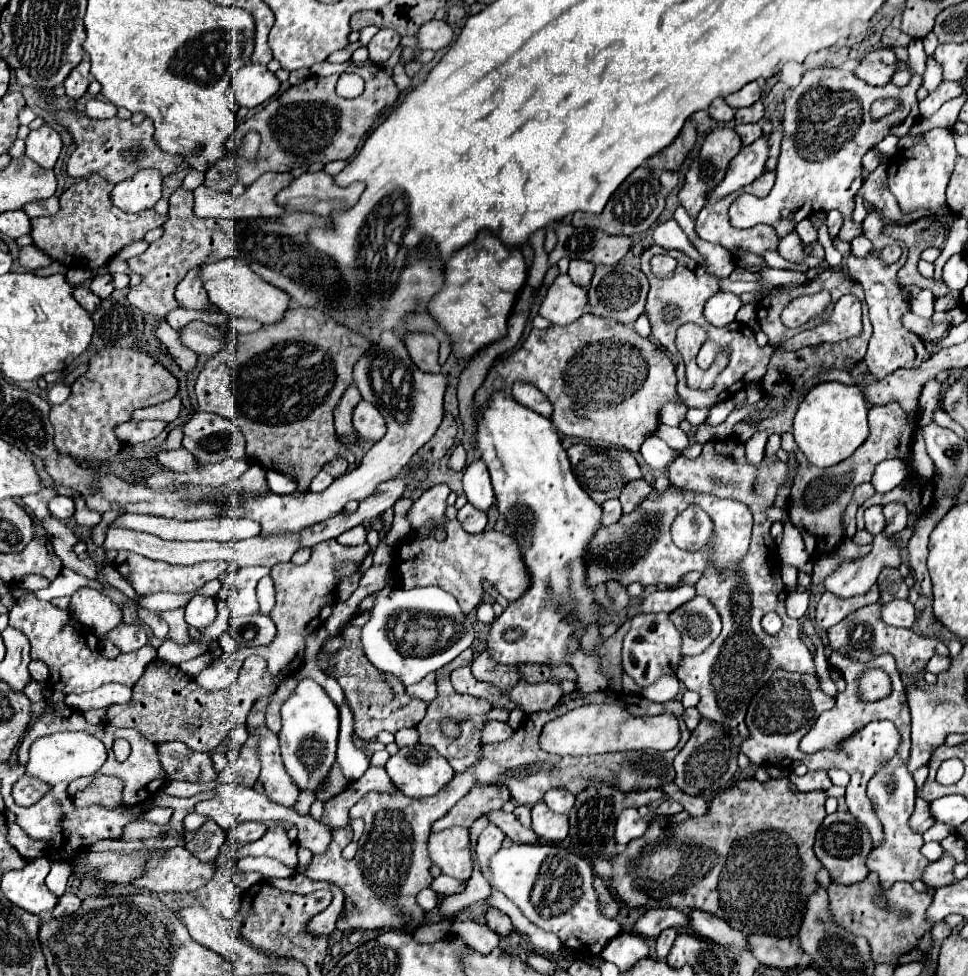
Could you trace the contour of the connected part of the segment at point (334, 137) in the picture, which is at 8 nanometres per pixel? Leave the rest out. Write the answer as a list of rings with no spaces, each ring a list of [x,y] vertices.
[[[349,63],[347,73],[357,73],[365,79],[365,91],[355,99],[341,99],[335,93],[335,83],[339,75],[319,77],[311,75],[301,85],[293,85],[285,91],[285,95],[269,101],[259,113],[255,113],[245,123],[237,125],[229,141],[225,143],[227,151],[233,151],[237,147],[237,137],[243,137],[249,129],[255,129],[261,135],[261,147],[255,161],[237,161],[237,165],[231,165],[231,157],[217,161],[207,173],[205,173],[205,185],[217,191],[229,191],[233,183],[251,185],[257,177],[261,177],[267,171],[283,173],[293,167],[303,167],[309,163],[329,163],[335,159],[349,159],[355,155],[357,145],[361,137],[371,129],[371,125],[379,119],[379,115],[389,111],[393,103],[399,97],[399,89],[393,83],[393,77],[387,73],[385,67],[367,63],[367,65],[355,65]]]

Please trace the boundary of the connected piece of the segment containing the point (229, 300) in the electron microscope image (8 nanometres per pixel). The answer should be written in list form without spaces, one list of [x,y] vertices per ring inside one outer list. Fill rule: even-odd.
[[[227,257],[215,263],[203,263],[199,265],[199,277],[203,281],[205,291],[209,293],[211,303],[227,311],[231,317],[249,317],[259,323],[273,323],[279,321],[279,317],[283,317],[287,309],[287,293],[273,285],[267,285],[259,275],[249,269],[249,265],[239,259]]]

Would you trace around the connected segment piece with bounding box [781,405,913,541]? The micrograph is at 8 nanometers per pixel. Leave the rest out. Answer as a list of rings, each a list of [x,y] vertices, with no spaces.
[[[881,405],[881,407],[871,407],[869,409],[869,437],[867,441],[847,459],[841,461],[839,465],[827,467],[827,469],[819,469],[815,465],[811,465],[803,453],[799,453],[793,435],[791,433],[783,433],[781,435],[781,449],[795,455],[795,461],[799,465],[793,487],[791,487],[791,497],[789,497],[789,515],[795,527],[803,527],[803,531],[807,531],[809,535],[817,537],[819,541],[843,541],[843,513],[847,503],[853,497],[853,491],[857,485],[871,481],[873,471],[877,467],[877,463],[885,461],[885,459],[903,459],[911,447],[911,425],[913,419],[907,417],[903,413],[903,409],[899,405]]]

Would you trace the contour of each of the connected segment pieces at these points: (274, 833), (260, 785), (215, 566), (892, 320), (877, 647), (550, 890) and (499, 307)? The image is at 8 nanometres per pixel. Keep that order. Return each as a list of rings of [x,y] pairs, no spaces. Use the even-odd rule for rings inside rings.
[[[271,825],[259,841],[247,843],[235,851],[237,861],[247,855],[253,855],[253,857],[265,855],[265,857],[281,861],[287,867],[293,867],[293,869],[297,867],[297,845],[289,841],[289,837],[281,825]]]
[[[267,727],[249,729],[249,733],[261,735],[261,745],[257,749],[259,761],[261,761],[261,775],[259,775],[255,789],[263,789],[263,793],[271,801],[293,809],[297,803],[297,797],[299,797],[299,789],[295,789],[295,785],[291,785],[291,779],[287,777],[287,771],[283,769],[277,735],[271,733]]]
[[[117,551],[115,567],[121,573],[121,577],[125,577],[131,583],[137,595],[153,595],[153,593],[195,593],[205,585],[205,579],[219,577],[221,573],[227,571],[229,565],[225,561],[203,561],[185,567],[185,565],[171,565],[165,561],[153,561],[131,551]]]
[[[871,209],[867,213],[865,221],[863,221],[863,235],[873,241],[873,253],[875,255],[871,255],[867,259],[857,259],[857,257],[849,255],[849,259],[847,259],[849,275],[855,277],[855,281],[863,285],[865,301],[869,305],[869,319],[871,319],[871,325],[873,325],[873,337],[869,341],[865,363],[877,379],[883,379],[883,377],[891,375],[895,369],[915,369],[929,357],[927,351],[925,351],[923,341],[915,333],[907,331],[901,325],[901,319],[899,319],[905,311],[909,311],[909,303],[903,299],[903,295],[899,291],[899,285],[897,285],[897,271],[903,267],[903,263],[907,259],[907,245],[903,241],[895,241],[889,235],[885,235],[883,227],[885,227],[885,223],[883,223],[881,215],[875,213],[875,209]],[[891,243],[897,243],[903,249],[903,255],[901,255],[899,261],[887,265],[879,257],[879,253],[883,251],[883,247],[887,247]]]
[[[873,603],[873,605],[865,605],[853,613],[849,613],[839,625],[831,627],[827,631],[827,637],[829,637],[829,647],[845,657],[849,657],[851,661],[859,661],[859,663],[867,663],[883,653],[889,653],[895,657],[897,661],[897,669],[899,673],[903,675],[909,675],[909,677],[915,677],[915,675],[921,675],[927,661],[933,657],[933,655],[949,655],[947,651],[947,645],[941,643],[939,639],[933,639],[933,637],[923,637],[923,635],[917,635],[913,633],[911,629],[895,629],[895,627],[889,627],[887,623],[883,623],[881,619],[881,605],[879,603]]]
[[[513,843],[509,849],[499,849],[491,857],[491,871],[491,883],[495,889],[503,891],[531,923],[535,923],[543,931],[555,933],[561,939],[563,947],[573,949],[575,953],[599,955],[599,951],[623,931],[615,919],[605,917],[601,911],[599,895],[593,887],[591,865],[559,845]],[[541,871],[545,871],[545,895],[543,903],[535,905],[531,901],[531,891],[541,877]]]
[[[481,231],[471,245],[459,249],[459,253],[451,257],[447,263],[445,287],[431,299],[427,309],[451,337],[457,359],[471,357],[507,333],[507,319],[525,281],[527,265],[521,251],[507,249],[497,237],[493,237],[493,233],[487,231]]]

